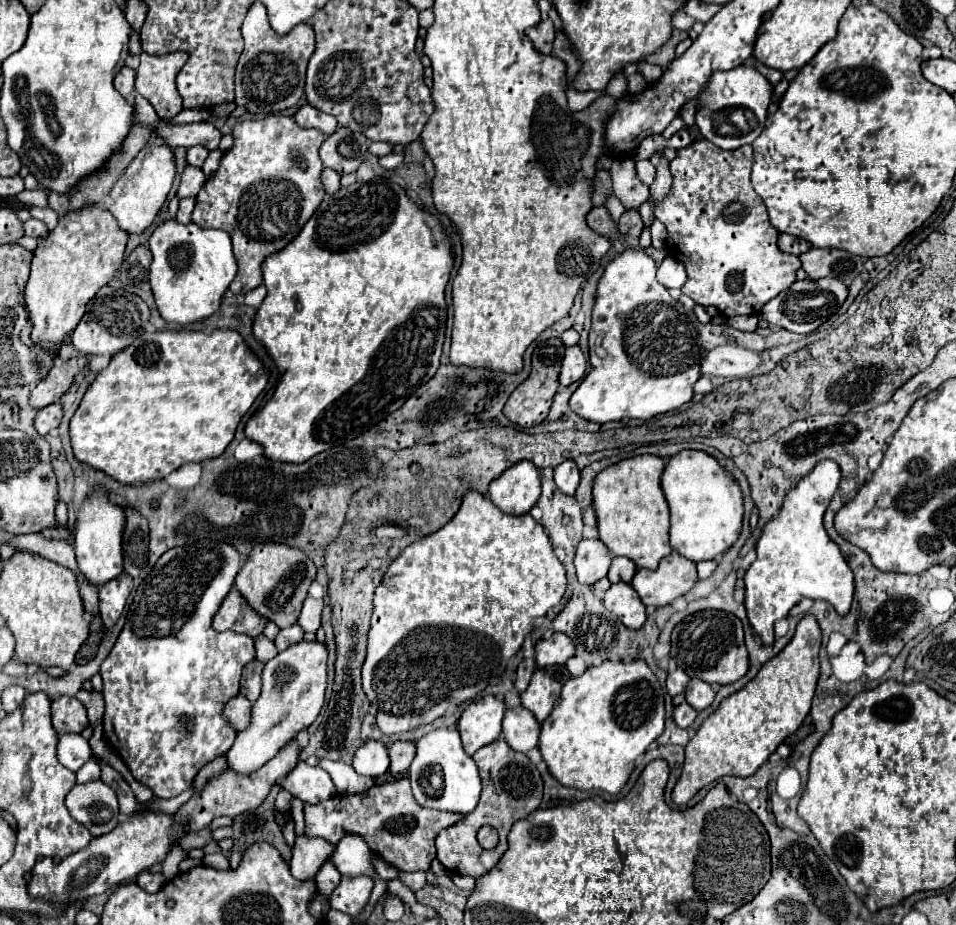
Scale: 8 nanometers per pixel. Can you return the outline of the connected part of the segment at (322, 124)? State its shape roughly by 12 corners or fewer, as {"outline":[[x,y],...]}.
{"outline":[[308,103],[294,119],[300,127],[320,129],[332,135],[338,121]]}

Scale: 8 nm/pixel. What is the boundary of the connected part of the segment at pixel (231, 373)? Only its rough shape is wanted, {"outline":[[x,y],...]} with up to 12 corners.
{"outline":[[238,331],[142,333],[70,421],[128,485],[222,455],[268,383]]}

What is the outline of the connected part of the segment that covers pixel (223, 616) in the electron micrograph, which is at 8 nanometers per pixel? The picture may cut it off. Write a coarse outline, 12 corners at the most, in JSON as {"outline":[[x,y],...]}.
{"outline":[[238,589],[214,615],[216,631],[258,637],[268,619]]}

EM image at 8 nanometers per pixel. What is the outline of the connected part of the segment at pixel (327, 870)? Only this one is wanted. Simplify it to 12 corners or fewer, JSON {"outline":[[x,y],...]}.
{"outline":[[327,861],[315,876],[318,891],[327,897],[341,874]]}

